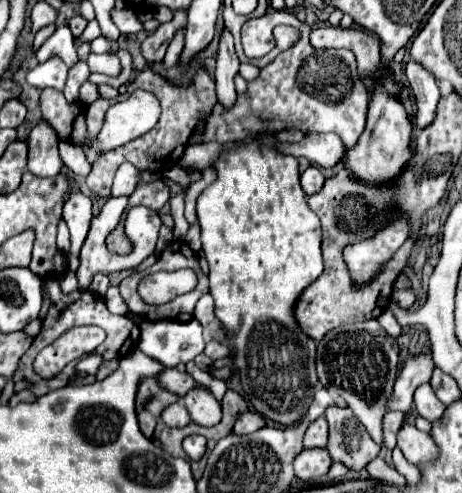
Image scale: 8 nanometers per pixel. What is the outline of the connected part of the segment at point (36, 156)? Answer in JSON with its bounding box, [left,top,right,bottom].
[27,122,63,178]

